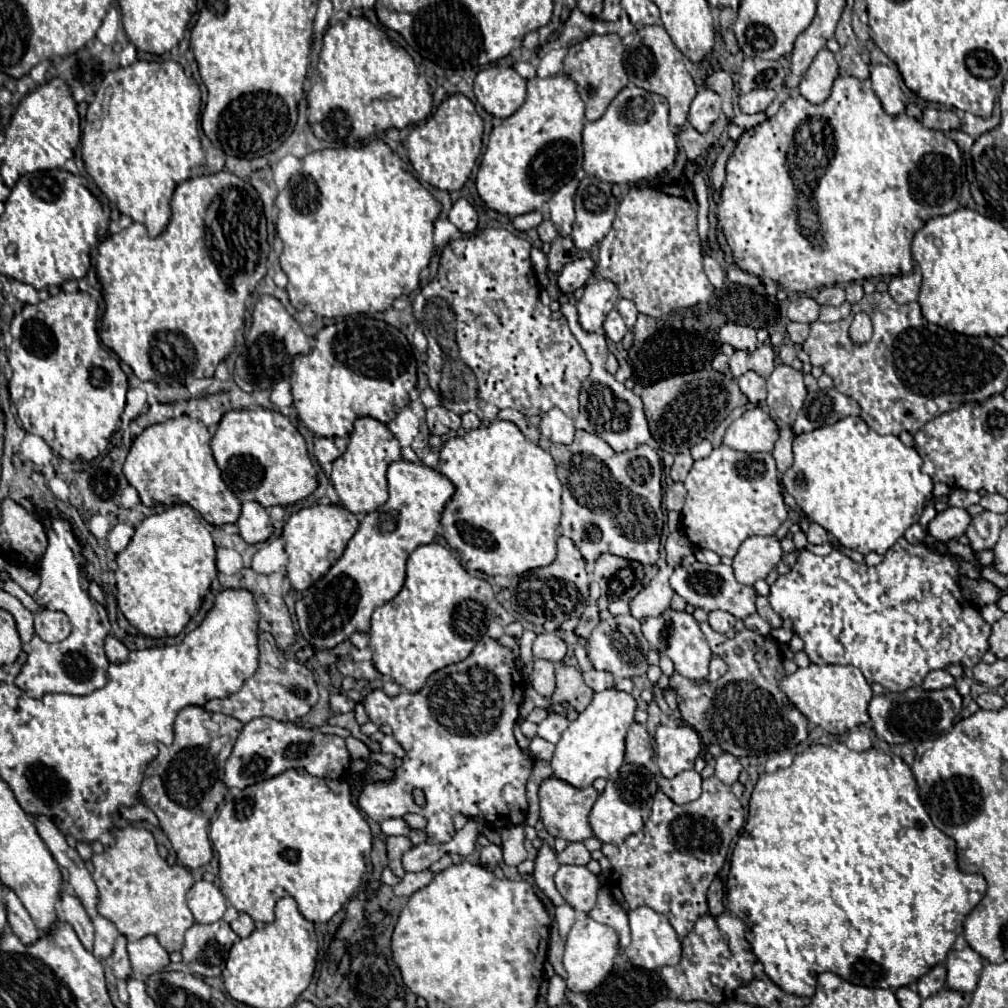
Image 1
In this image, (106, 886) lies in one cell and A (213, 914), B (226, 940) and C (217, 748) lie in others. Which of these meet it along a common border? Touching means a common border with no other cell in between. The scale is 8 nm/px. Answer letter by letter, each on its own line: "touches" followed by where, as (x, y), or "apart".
A: touches (187, 904)
B: touches (184, 935)
C: touches (184, 866)

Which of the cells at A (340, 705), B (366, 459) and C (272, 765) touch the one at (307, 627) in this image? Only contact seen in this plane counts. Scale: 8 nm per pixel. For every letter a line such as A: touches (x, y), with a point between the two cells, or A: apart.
A: apart
B: touches (387, 488)
C: apart

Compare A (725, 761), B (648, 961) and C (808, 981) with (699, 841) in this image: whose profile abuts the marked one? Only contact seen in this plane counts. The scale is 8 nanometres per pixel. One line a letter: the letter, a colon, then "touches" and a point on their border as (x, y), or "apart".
A: touches (721, 780)
B: touches (660, 914)
C: touches (742, 827)

